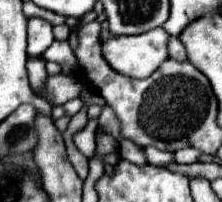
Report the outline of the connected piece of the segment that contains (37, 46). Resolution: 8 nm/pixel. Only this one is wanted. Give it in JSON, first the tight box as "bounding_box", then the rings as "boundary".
{"bounding_box":[28,18,54,56],"boundary":[[[30,18],[28,20],[28,56],[42,56],[52,42],[54,42],[52,24],[40,18]]]}

